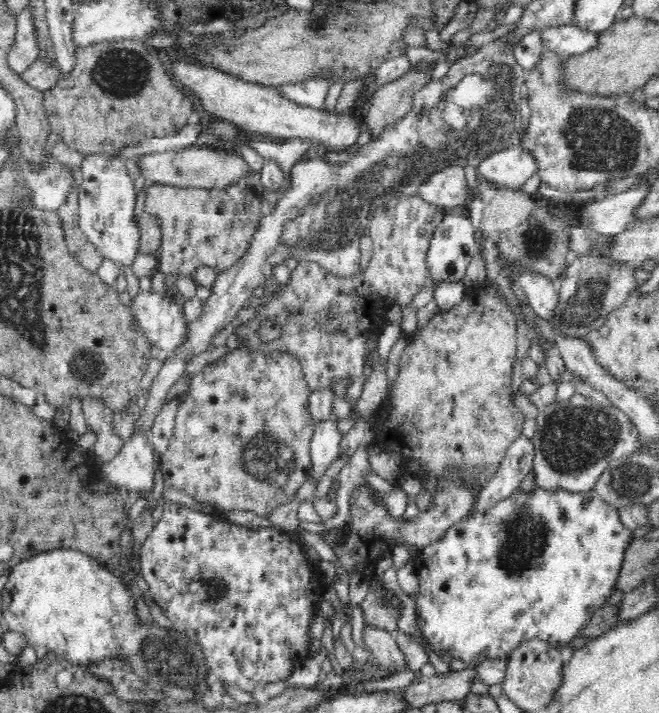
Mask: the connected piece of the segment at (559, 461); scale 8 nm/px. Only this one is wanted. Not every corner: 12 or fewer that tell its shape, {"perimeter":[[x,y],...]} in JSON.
{"perimeter":[[554,401],[538,413],[534,482],[594,489],[642,451],[634,421]]}

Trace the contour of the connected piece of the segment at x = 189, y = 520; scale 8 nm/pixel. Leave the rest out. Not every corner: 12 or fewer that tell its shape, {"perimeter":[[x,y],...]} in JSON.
{"perimeter":[[182,504],[140,548],[149,594],[252,693],[308,657],[301,544]]}

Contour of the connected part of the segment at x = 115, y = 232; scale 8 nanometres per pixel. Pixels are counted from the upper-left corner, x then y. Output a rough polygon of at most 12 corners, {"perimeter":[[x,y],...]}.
{"perimeter":[[83,156],[78,227],[104,259],[141,253],[127,163]]}

